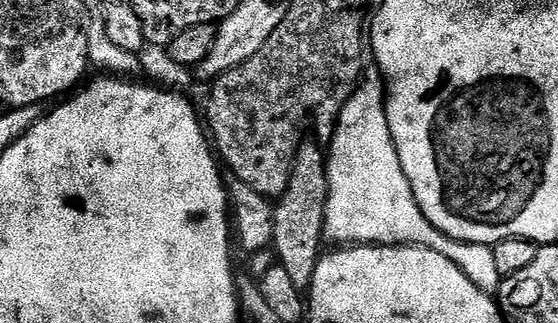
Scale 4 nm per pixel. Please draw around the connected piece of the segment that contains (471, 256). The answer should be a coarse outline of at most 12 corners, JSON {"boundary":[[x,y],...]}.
{"boundary":[[365,70],[326,155],[329,244],[425,247],[499,292],[491,246],[414,201]]}

